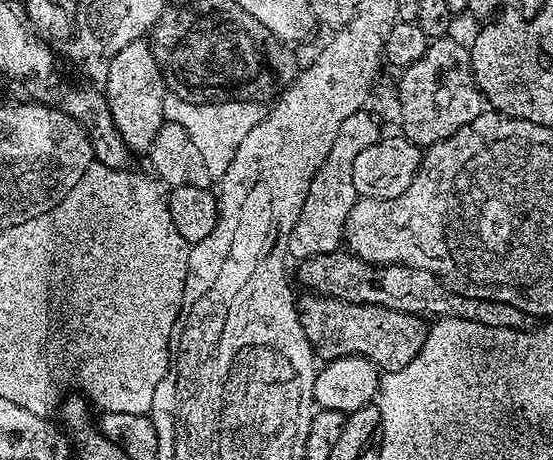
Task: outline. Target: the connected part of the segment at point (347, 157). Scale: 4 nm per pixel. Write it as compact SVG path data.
M364 109L341 121L341 129L337 129L337 141L333 141L329 157L325 157L313 177L305 205L301 205L301 217L297 217L297 225L293 225L293 233L289 233L287 238L287 253L292 260L302 261L309 257L328 255L344 246L347 218L357 198L359 154L381 137L381 131L369 112Z

